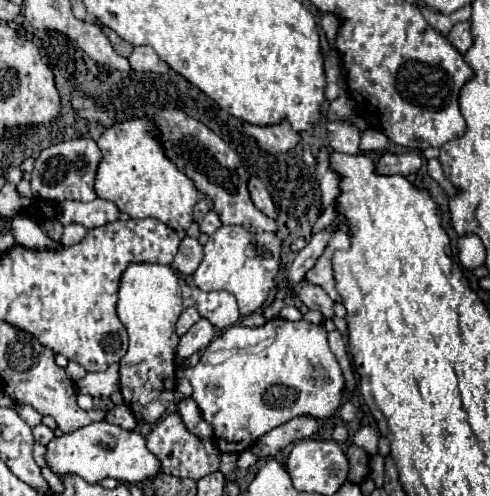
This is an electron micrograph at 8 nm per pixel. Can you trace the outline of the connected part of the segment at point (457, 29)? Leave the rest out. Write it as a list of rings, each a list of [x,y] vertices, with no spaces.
[[[457,22],[457,24],[451,28],[447,40],[457,48],[457,52],[465,54],[465,52],[469,50],[471,42],[473,42],[473,40],[471,40],[471,26],[469,26],[469,22]]]

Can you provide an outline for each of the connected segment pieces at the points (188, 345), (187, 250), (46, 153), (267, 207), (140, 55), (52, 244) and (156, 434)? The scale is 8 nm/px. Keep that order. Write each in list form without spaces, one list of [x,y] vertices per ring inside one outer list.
[[[201,318],[195,326],[191,326],[191,330],[185,336],[181,336],[179,346],[175,350],[175,358],[181,362],[181,360],[189,358],[191,354],[207,348],[209,342],[213,340],[213,336],[215,336],[213,324],[209,320],[205,320],[205,318]]]
[[[185,236],[179,244],[179,252],[171,266],[181,274],[193,274],[199,268],[201,260],[203,260],[203,246],[199,244],[197,238]]]
[[[77,138],[77,140],[51,144],[35,160],[33,178],[31,178],[33,196],[41,200],[53,200],[57,204],[67,198],[77,198],[81,202],[95,200],[97,194],[95,194],[93,184],[95,184],[99,160],[101,160],[101,150],[97,148],[95,140],[91,138]]]
[[[251,178],[249,180],[249,194],[251,194],[251,200],[253,204],[263,212],[267,214],[269,218],[277,218],[277,210],[273,206],[273,200],[271,200],[271,194],[267,192],[267,188],[263,186],[263,182],[259,178]]]
[[[137,46],[129,56],[129,64],[133,70],[141,72],[169,72],[171,68],[155,54],[151,46]]]
[[[15,216],[13,224],[11,224],[13,236],[15,236],[15,244],[29,248],[29,250],[41,250],[41,248],[61,248],[59,240],[49,240],[49,236],[45,236],[45,232],[41,232],[39,224],[35,220],[31,220],[29,216]]]
[[[177,410],[165,414],[151,428],[151,432],[145,436],[145,440],[147,440],[147,448],[161,462],[161,472],[165,472],[165,474],[171,474],[171,476],[177,476],[177,478],[199,480],[199,478],[203,478],[203,476],[219,470],[219,458],[221,458],[219,448],[213,444],[213,440],[201,440],[201,438],[193,436],[185,428],[185,424],[181,420],[181,414]]]

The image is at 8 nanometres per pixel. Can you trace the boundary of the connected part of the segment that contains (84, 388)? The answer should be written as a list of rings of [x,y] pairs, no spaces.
[[[119,364],[109,366],[105,372],[89,372],[85,378],[77,380],[77,392],[79,394],[89,394],[89,396],[101,396],[109,398],[113,392],[117,392],[119,384]]]

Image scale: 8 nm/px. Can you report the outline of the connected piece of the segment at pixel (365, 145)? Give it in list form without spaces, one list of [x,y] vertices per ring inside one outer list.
[[[369,128],[363,132],[361,136],[361,150],[369,152],[369,150],[375,150],[375,152],[381,152],[387,148],[387,136],[375,128]]]

